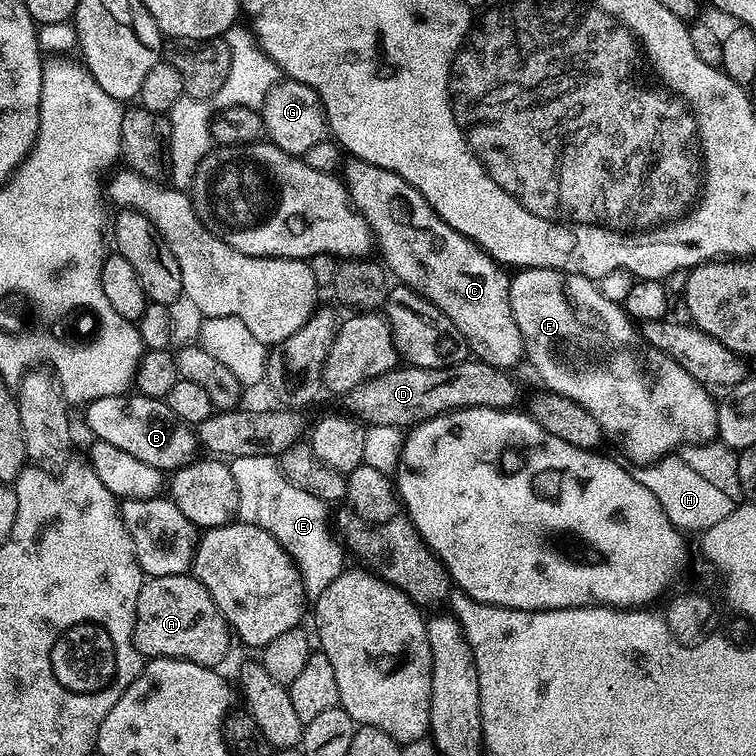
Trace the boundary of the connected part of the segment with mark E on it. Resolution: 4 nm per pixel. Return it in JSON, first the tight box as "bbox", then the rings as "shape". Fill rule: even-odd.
{"bbox":[230,456,346,597],"shape":[[[276,456],[238,457],[230,467],[238,486],[239,519],[273,536],[296,564],[305,597],[320,596],[346,570],[346,548],[330,523],[329,505],[288,481]]]}

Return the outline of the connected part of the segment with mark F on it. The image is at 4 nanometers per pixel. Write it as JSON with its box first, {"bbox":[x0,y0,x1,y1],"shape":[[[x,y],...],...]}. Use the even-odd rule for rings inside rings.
{"bbox":[508,268,718,466],"shape":[[[522,268],[515,275],[508,282],[508,297],[514,322],[518,322],[522,334],[527,363],[532,363],[547,391],[578,402],[592,414],[601,433],[607,439],[609,436],[636,466],[654,464],[684,445],[711,444],[717,439],[718,404],[712,401],[711,391],[686,374],[672,356],[650,346],[623,307],[596,289],[597,281],[553,268]]]}

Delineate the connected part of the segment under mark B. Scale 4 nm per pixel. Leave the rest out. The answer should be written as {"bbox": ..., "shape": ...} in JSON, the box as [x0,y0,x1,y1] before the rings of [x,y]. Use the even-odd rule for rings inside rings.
{"bbox":[86,394,197,474],"shape":[[[139,394],[111,396],[92,401],[87,405],[86,412],[88,428],[95,439],[110,442],[110,446],[118,446],[118,450],[126,450],[126,454],[134,454],[134,458],[150,462],[150,466],[165,474],[184,468],[197,459],[197,433],[189,425],[180,423],[176,415],[168,411],[164,400]]]}

